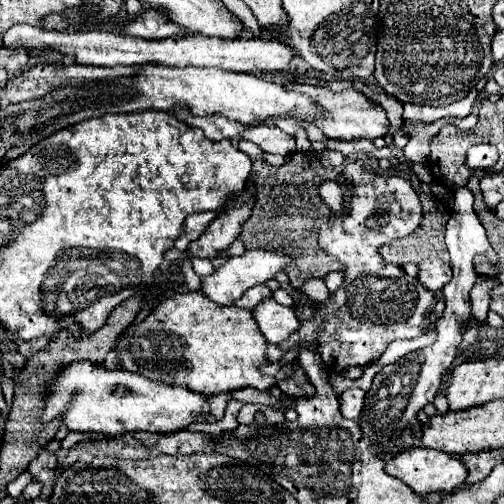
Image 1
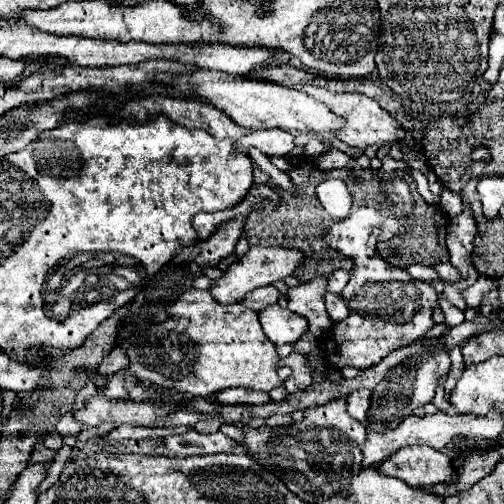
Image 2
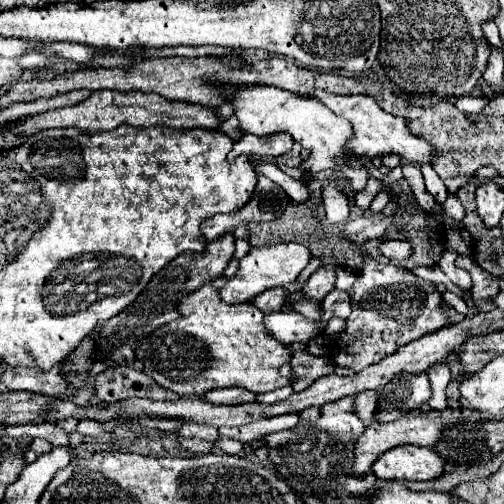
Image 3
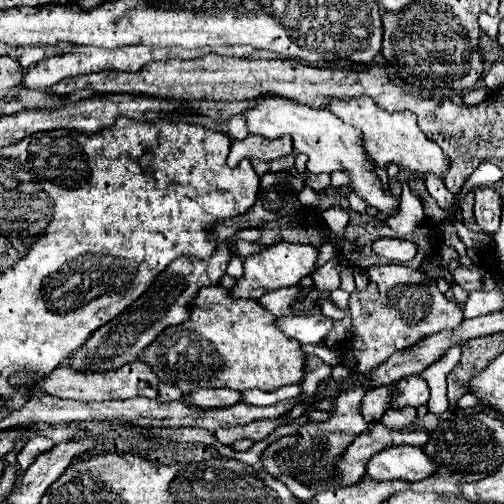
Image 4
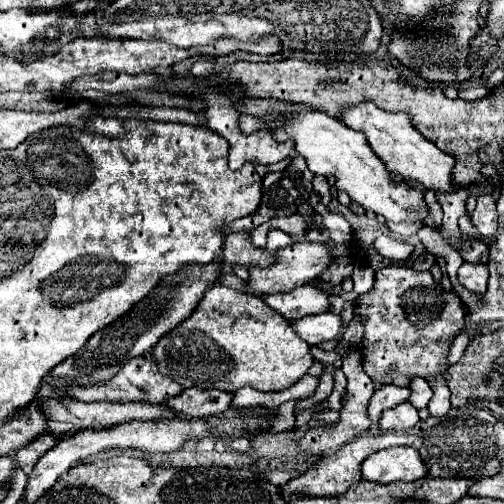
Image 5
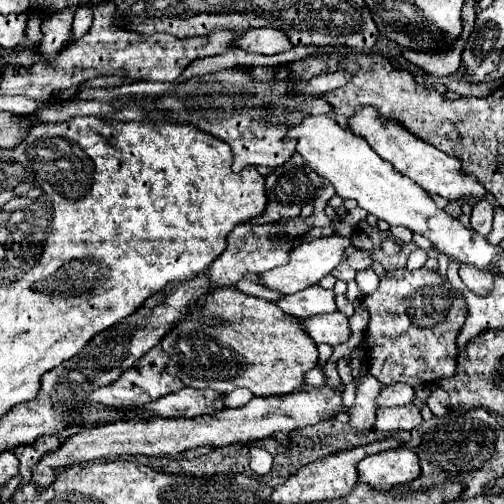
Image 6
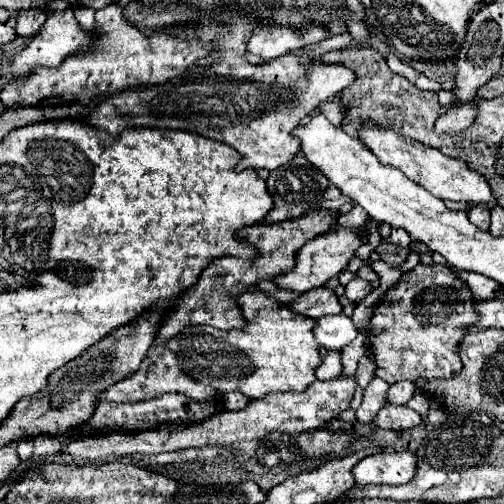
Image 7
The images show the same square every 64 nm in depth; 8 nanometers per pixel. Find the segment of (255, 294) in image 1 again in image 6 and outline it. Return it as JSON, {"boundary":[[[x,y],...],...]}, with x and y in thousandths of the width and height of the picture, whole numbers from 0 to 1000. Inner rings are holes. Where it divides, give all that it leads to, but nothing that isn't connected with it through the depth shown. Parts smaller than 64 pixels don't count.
{"boundary":[[[615,567],[615,571],[587,579],[587,583],[560,587],[556,595],[548,595],[548,603],[560,611],[560,619],[567,619],[571,627],[591,631],[591,635],[603,635],[623,623],[643,623],[643,619],[667,615],[663,579],[643,575],[635,567]]]}

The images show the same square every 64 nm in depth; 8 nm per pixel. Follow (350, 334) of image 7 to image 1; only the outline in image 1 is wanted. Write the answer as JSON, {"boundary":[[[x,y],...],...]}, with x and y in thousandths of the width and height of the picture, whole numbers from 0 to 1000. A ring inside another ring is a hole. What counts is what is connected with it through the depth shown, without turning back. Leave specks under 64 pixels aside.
{"boundary":[[[544,591],[520,595],[500,615],[500,627],[504,627],[516,659],[524,663],[524,671],[540,683],[556,683],[579,659],[587,659],[591,647],[595,647],[595,635],[587,631],[583,615],[556,607]]]}

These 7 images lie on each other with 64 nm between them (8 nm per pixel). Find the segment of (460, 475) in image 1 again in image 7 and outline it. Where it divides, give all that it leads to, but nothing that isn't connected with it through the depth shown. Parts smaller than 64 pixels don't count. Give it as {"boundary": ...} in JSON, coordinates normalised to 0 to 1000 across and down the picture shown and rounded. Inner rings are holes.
{"boundary":[[[758,897],[714,913],[698,933],[706,960],[806,960],[825,940],[825,905],[817,897]]]}

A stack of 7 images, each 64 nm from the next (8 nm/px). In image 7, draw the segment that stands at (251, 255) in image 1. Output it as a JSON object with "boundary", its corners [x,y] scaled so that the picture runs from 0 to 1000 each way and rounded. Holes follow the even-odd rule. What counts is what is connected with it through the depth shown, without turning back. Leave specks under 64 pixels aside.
{"boundary":[[[671,448],[667,456],[659,456],[643,468],[619,472],[611,484],[603,484],[603,492],[595,492],[595,500],[587,500],[587,532],[579,540],[563,540],[563,548],[548,548],[548,556],[540,556],[540,560],[552,571],[575,575],[575,579],[611,579],[619,571],[643,567],[655,552],[667,552],[690,528],[690,520],[702,512],[702,496],[710,488],[718,488],[718,476],[710,468],[710,460],[718,460],[718,456],[726,456],[726,448],[722,452]]]}

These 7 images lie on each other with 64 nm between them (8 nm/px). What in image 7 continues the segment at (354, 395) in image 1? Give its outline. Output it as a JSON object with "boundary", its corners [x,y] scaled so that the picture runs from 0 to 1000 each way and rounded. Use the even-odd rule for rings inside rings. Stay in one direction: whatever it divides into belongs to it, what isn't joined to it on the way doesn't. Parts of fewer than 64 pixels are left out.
{"boundary":[[[794,758],[794,762],[778,762],[770,774],[766,794],[774,802],[806,802],[825,778],[825,766],[817,758]]]}

